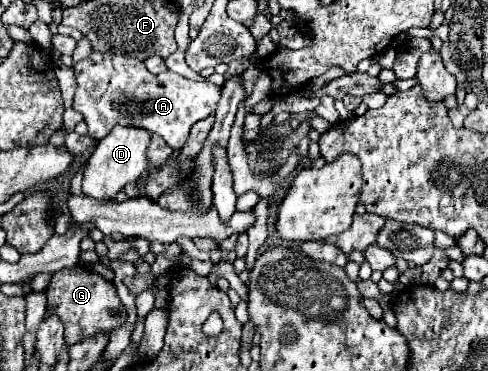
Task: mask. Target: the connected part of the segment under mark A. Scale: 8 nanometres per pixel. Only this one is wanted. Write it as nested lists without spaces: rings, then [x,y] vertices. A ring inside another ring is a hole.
[[[92,52],[72,68],[78,84],[72,108],[84,116],[94,140],[102,140],[116,124],[120,124],[160,134],[170,148],[180,150],[188,140],[192,124],[208,118],[220,100],[220,86],[216,84],[188,80],[174,72],[150,74],[140,60],[126,56]]]

